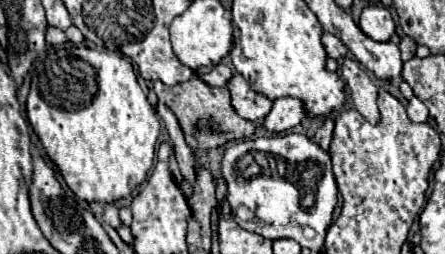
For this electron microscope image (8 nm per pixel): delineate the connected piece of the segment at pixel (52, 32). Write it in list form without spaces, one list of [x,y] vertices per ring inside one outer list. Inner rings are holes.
[[[48,27],[48,29],[46,29],[46,41],[48,41],[50,45],[60,45],[64,44],[67,41],[67,38],[62,29]]]

